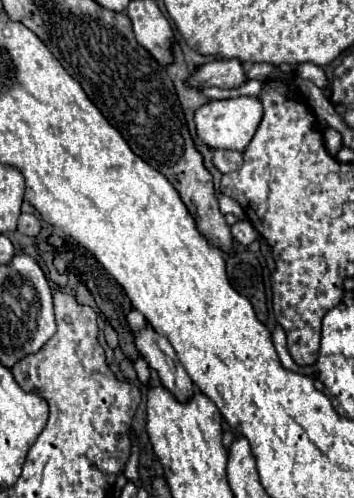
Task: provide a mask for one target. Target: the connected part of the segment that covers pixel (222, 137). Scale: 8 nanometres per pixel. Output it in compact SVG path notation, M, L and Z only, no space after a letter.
M234 98L234 100L210 100L204 106L196 110L194 124L196 134L202 144L206 144L212 150L244 150L248 142L252 140L252 134L256 132L256 126L262 118L262 106L258 98Z

